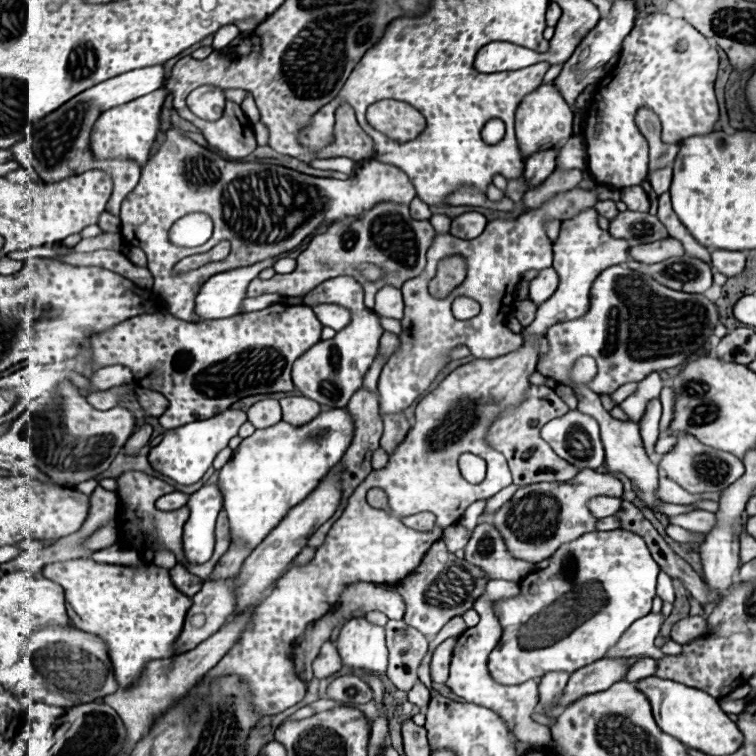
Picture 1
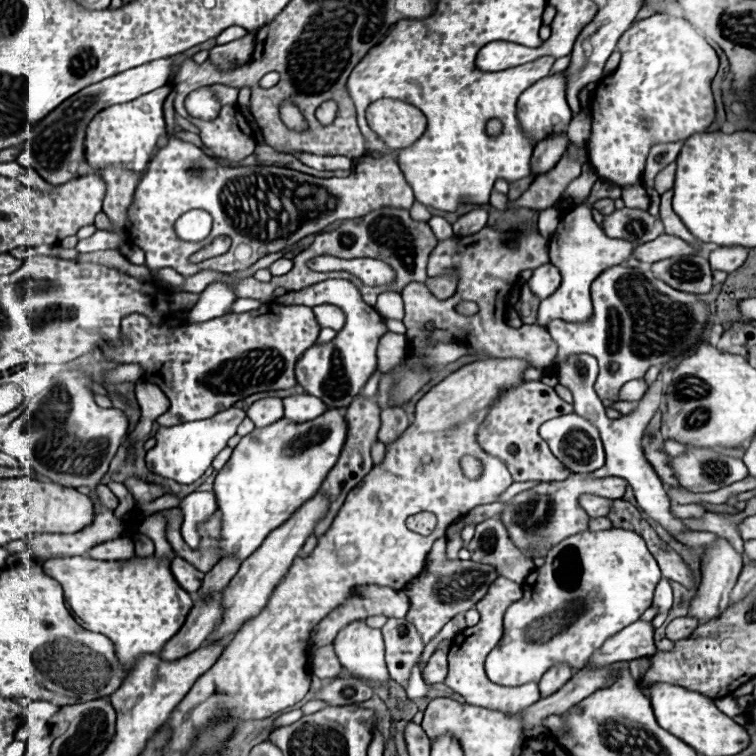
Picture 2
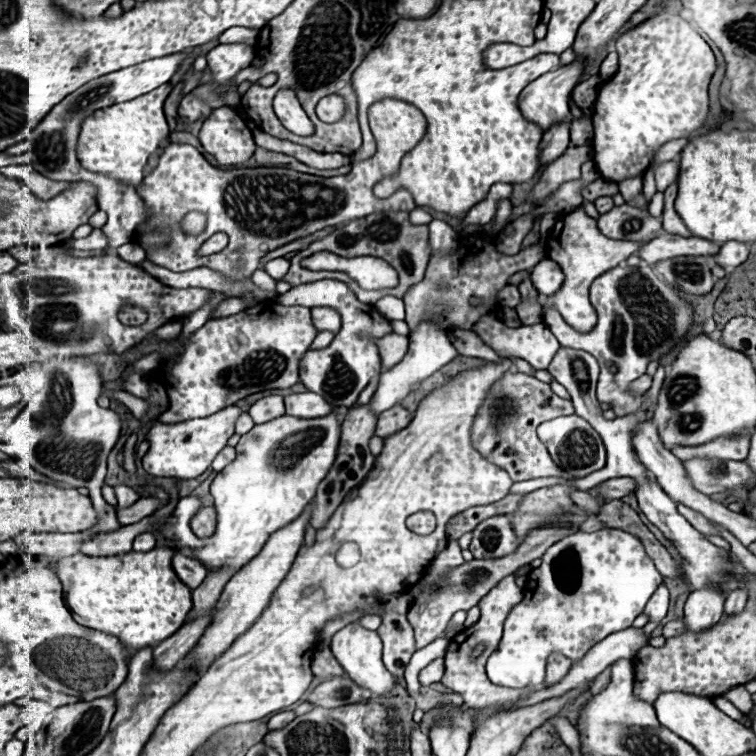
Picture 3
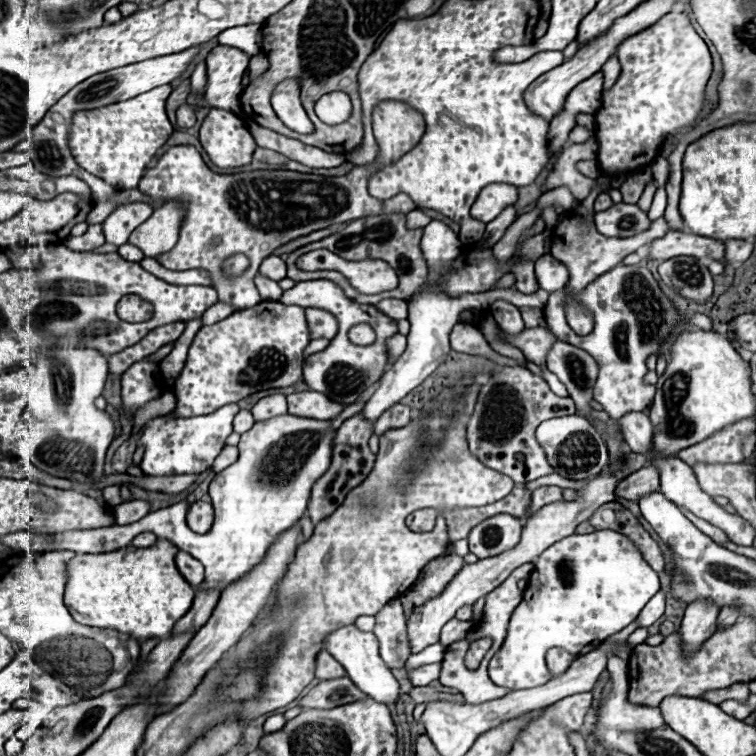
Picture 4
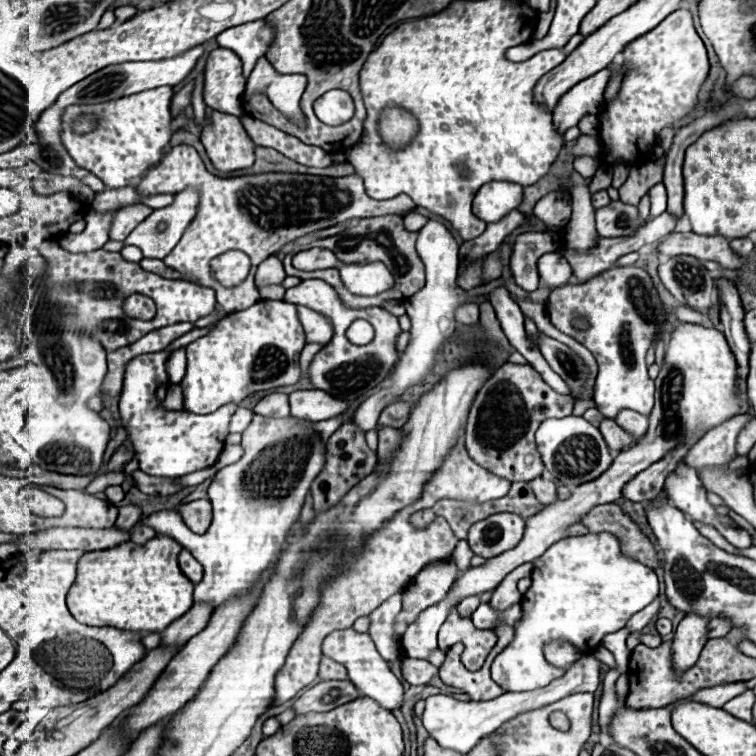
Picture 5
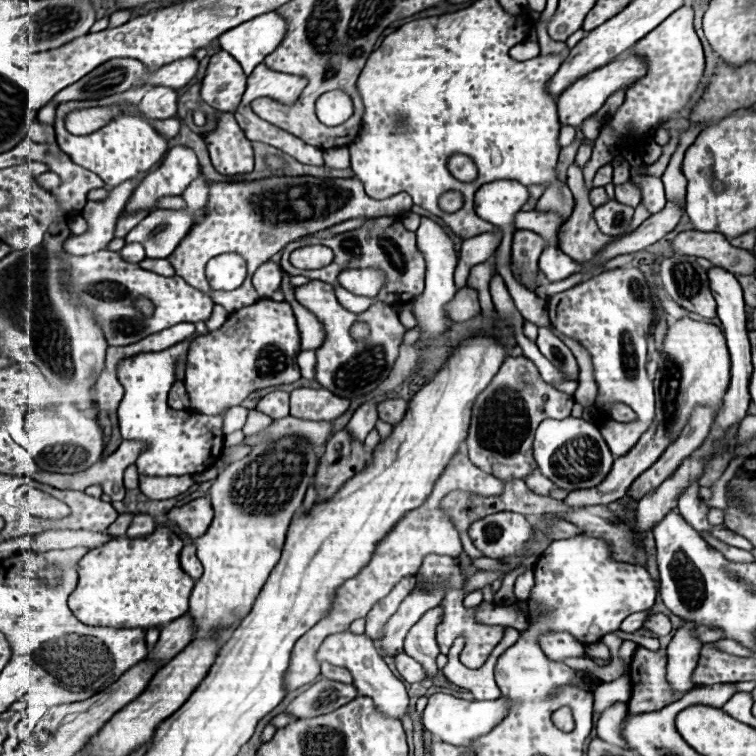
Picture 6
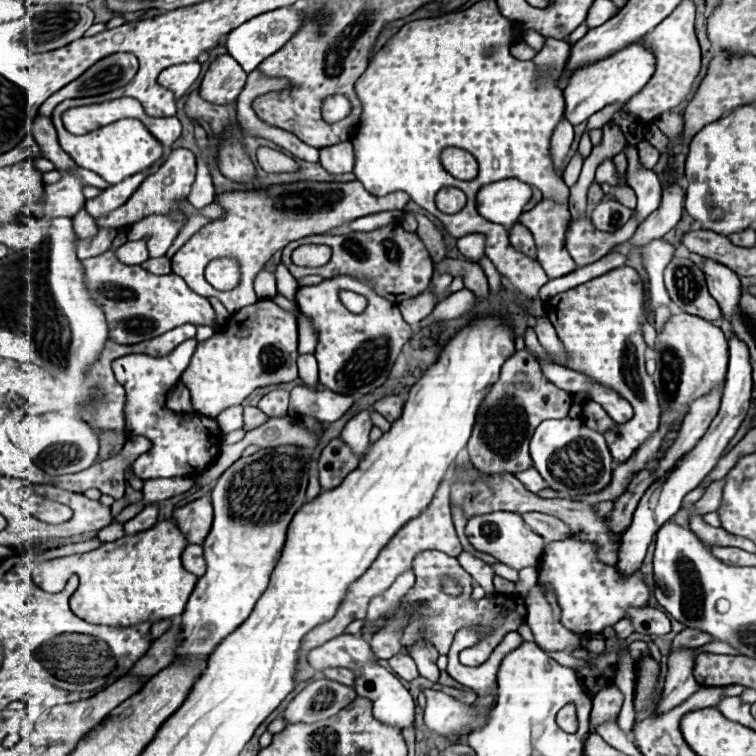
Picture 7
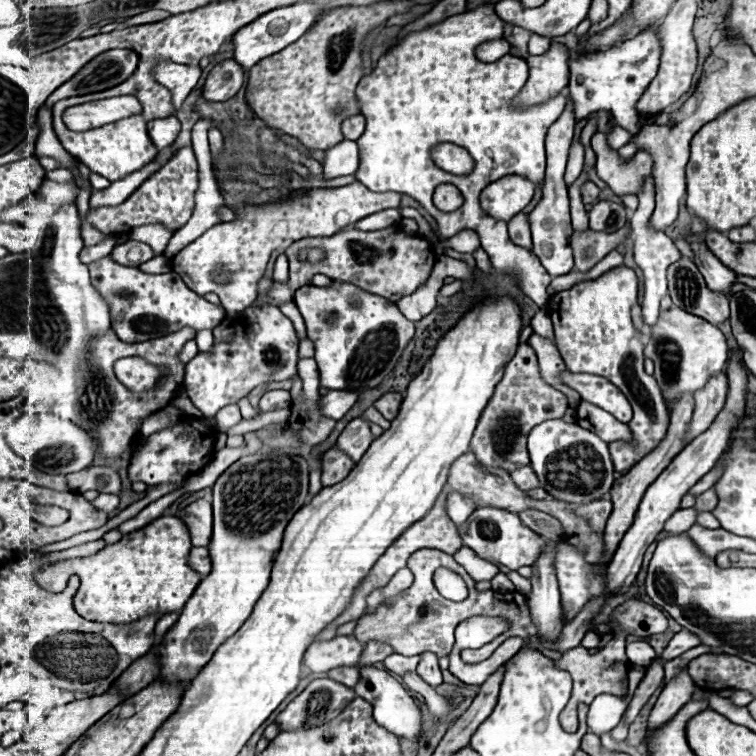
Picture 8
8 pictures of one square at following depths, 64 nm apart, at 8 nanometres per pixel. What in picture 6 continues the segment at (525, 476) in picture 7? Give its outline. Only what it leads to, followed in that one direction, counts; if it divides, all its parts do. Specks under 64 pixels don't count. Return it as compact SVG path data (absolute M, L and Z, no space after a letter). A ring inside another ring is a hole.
M538 470L532 472L530 478L524 478L524 482L528 484L528 488L530 488L532 492L536 492L536 494L540 494L540 496L550 496L550 490L554 488L554 484L552 484L546 476L542 476Z

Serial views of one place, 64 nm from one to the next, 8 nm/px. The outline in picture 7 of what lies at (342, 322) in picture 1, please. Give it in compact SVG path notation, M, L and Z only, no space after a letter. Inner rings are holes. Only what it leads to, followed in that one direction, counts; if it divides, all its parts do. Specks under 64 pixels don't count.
M282 262L276 266L276 278L278 278L278 294L286 296L286 298L294 304L294 308L298 310L296 300L294 300L296 290L298 290L298 282L296 282L296 278L286 270L286 266L284 266ZM298 310L298 332L300 332L298 352L300 354L312 354L316 344L318 344L318 334L316 334L310 318L306 318L300 310Z

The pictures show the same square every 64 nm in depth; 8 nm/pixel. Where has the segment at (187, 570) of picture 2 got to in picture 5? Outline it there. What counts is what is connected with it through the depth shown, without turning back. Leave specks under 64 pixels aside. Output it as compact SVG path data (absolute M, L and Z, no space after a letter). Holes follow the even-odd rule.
M182 550L180 556L178 556L178 564L180 564L180 570L194 582L198 584L202 580L202 564L198 560L194 560L194 556L188 552L188 550Z

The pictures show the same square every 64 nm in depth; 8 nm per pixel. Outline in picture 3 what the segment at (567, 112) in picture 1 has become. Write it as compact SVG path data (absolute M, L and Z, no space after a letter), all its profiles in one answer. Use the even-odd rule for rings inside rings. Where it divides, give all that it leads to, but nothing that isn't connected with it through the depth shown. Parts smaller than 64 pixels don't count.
M572 62L572 64L568 64L568 66L562 66L562 68L558 68L558 70L552 70L552 72L544 74L544 76L540 76L538 80L530 82L530 84L522 90L522 94L520 94L520 98L518 98L518 106L520 106L522 116L524 116L528 122L540 126L542 130L546 130L546 128L550 128L550 126L554 126L554 124L560 124L560 122L564 122L564 120L570 120L572 114L570 114L570 106L568 106L568 98L570 98L568 94L570 94L572 88L578 84L578 78L582 76L582 70L584 70L584 68L586 68L586 66L582 66L582 62Z

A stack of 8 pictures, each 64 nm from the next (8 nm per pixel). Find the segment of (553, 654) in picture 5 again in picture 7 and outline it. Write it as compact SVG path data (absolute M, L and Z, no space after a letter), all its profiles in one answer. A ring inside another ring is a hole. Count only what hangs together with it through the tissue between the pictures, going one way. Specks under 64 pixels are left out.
M540 586L532 588L524 598L528 616L526 622L532 628L536 644L546 652L574 652L578 650L580 638L566 630L558 618L558 602L554 594L546 594Z

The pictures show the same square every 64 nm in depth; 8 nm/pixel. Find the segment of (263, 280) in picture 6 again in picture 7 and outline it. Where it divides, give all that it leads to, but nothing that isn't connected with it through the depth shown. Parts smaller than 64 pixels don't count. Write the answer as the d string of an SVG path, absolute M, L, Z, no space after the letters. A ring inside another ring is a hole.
M260 270L254 278L254 288L256 288L256 294L262 296L262 298L274 298L278 292L276 292L276 276L274 276L274 270Z

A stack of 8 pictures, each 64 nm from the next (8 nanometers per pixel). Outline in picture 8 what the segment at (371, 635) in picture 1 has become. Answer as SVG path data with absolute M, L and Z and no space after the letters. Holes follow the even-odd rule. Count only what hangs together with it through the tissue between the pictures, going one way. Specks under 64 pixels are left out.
M336 636L326 642L310 644L304 654L304 664L310 672L328 672L338 666L358 666L364 648L366 646L352 636ZM362 666L360 680L358 680L358 686L354 690L360 698L368 700L374 706L374 720L380 726L388 728L390 732L394 732L400 738L414 738L414 740L420 738L420 710L416 706L416 700L386 670L380 670L374 666Z

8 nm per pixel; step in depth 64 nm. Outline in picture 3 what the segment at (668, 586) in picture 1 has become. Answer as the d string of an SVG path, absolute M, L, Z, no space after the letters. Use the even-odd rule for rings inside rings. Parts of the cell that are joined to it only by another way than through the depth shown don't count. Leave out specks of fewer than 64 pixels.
M660 584L656 594L650 598L650 602L648 602L646 610L644 610L650 616L650 622L662 620L666 616L666 612L668 612L668 604L670 604L670 592L668 592L666 584Z

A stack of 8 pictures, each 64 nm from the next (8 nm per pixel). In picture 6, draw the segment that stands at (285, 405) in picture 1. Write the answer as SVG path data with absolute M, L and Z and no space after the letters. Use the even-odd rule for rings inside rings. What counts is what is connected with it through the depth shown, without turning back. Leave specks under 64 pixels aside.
M298 388L290 392L290 416L304 420L332 422L342 416L348 406L350 400L340 398L324 388Z

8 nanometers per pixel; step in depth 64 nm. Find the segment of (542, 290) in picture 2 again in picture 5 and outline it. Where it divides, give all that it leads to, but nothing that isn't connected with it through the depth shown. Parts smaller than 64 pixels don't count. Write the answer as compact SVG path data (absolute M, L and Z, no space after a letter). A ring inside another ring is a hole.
M550 252L550 254L544 254L540 258L538 274L540 274L540 280L544 282L544 286L560 288L560 286L564 286L570 280L572 268L568 266L568 262L560 254Z

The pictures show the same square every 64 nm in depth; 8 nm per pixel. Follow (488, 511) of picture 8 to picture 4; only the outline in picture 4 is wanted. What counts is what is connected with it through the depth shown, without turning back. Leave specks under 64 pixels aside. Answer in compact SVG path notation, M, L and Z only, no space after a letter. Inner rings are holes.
M496 514L494 518L486 518L470 532L470 552L478 558L498 556L506 550L512 550L520 542L522 524L518 518L510 514Z

